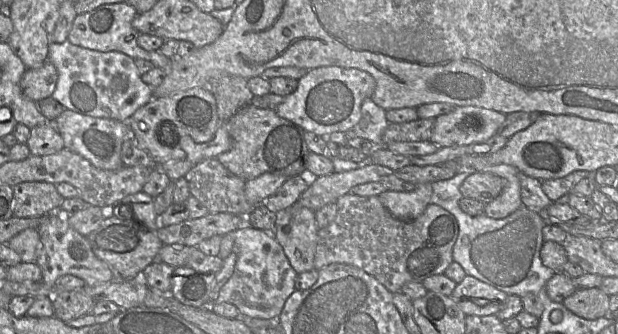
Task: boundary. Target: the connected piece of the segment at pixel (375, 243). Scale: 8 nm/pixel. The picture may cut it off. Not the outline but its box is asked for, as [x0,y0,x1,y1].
[314,193,459,293]

